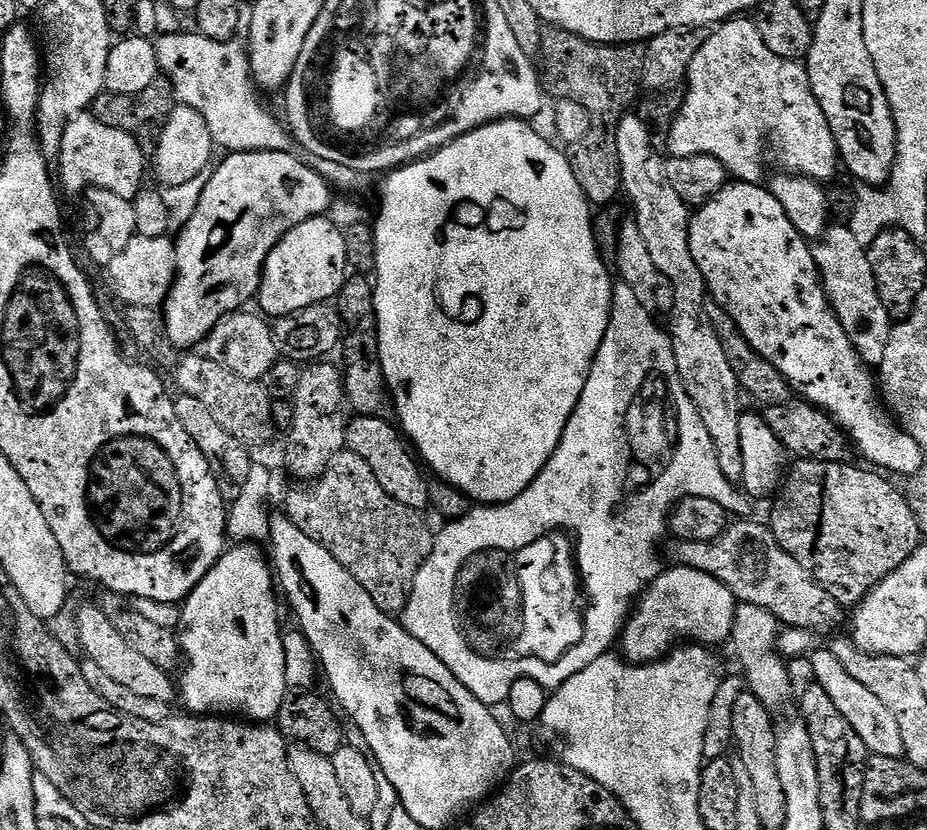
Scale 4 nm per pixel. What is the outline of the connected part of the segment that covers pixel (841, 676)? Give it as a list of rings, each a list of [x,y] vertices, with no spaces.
[[[813,651],[810,656],[812,672],[816,675],[817,682],[820,683],[817,685],[831,698],[836,709],[848,719],[851,729],[865,743],[867,751],[873,757],[903,757],[905,755],[904,738],[900,723],[896,715],[886,706],[886,702],[882,702],[878,694],[862,686],[858,678],[850,675],[844,666],[843,659],[837,653],[835,656],[832,652],[820,651]]]

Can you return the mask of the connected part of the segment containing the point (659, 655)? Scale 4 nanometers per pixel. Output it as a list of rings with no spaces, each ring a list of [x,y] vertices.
[[[675,567],[669,572],[668,569],[663,571],[655,583],[648,586],[639,601],[638,611],[625,623],[622,650],[633,663],[662,660],[681,642],[716,646],[719,640],[727,641],[732,635],[738,609],[735,593],[721,580],[702,570]]]

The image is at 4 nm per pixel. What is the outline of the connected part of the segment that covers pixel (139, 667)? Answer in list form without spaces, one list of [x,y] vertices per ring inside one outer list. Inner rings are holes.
[[[88,608],[80,616],[80,632],[84,635],[84,648],[87,659],[93,660],[101,670],[110,674],[110,678],[115,678],[122,682],[128,690],[134,690],[134,694],[142,694],[142,698],[158,698],[158,702],[172,704],[177,699],[178,688],[172,685],[169,673],[165,669],[154,666],[150,658],[143,654],[138,654],[138,650],[128,644],[126,638],[110,622],[107,611],[101,608]]]

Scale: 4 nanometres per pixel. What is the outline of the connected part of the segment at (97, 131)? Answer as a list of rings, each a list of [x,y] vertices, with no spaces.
[[[94,114],[77,116],[64,131],[64,142],[61,148],[62,165],[64,164],[64,180],[72,192],[80,192],[87,184],[93,189],[105,188],[119,196],[135,198],[140,195],[144,180],[144,152],[140,149],[141,141],[129,132],[118,130],[114,126],[106,126]]]

